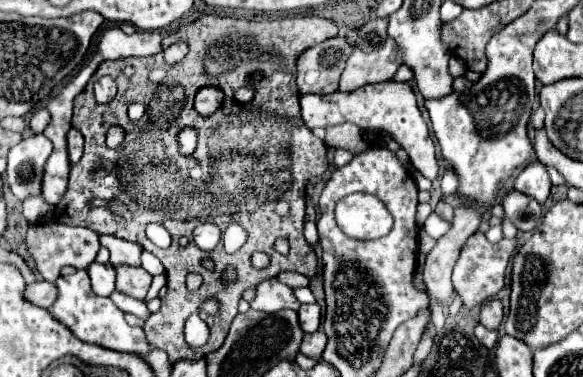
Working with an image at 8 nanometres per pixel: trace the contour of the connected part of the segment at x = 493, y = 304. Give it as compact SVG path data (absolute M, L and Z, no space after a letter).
M498 298L488 300L482 304L482 312L480 312L480 324L486 326L488 330L498 330L498 326L502 324L502 302Z

